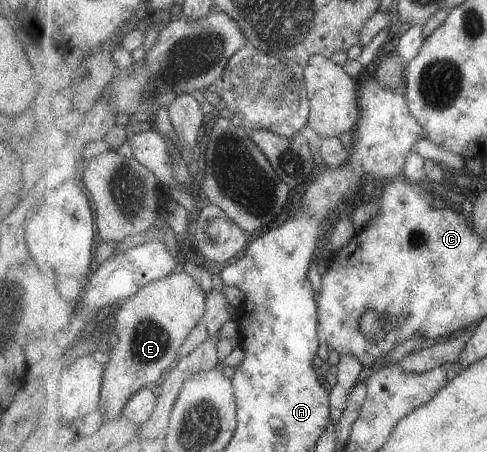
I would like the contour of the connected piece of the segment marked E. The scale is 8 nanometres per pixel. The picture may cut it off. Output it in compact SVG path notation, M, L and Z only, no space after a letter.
M181 269L167 278L154 280L144 286L117 313L117 338L106 348L110 359L106 362L100 407L107 422L118 420L123 410L141 388L153 386L167 368L180 357L180 348L207 312L207 297L187 271Z

